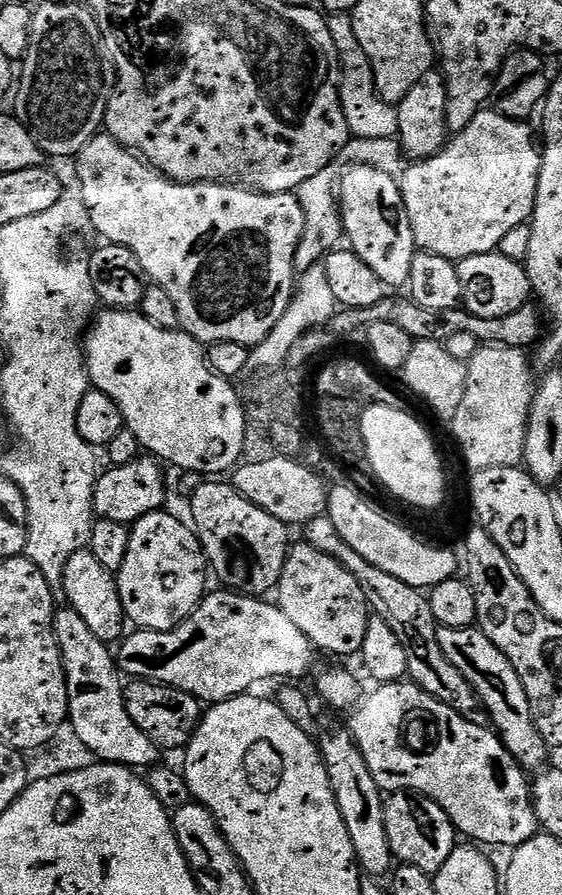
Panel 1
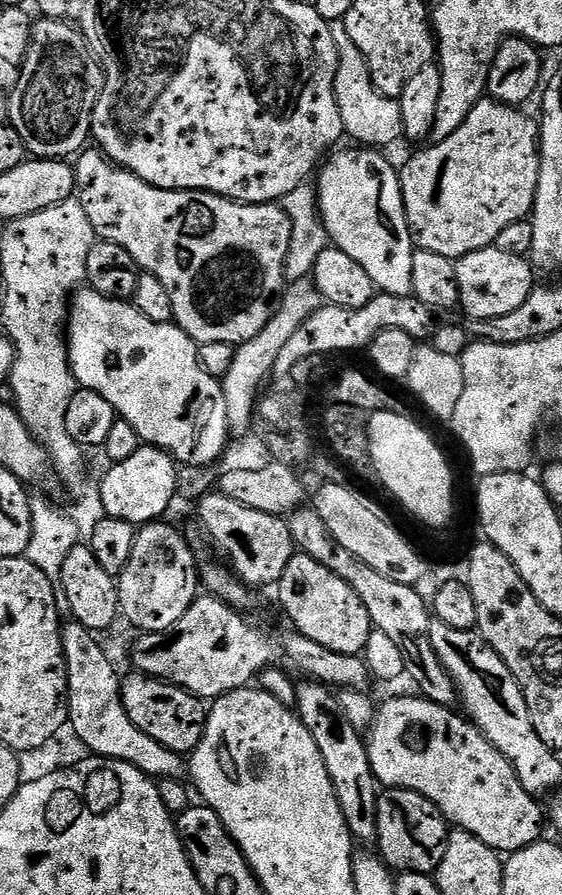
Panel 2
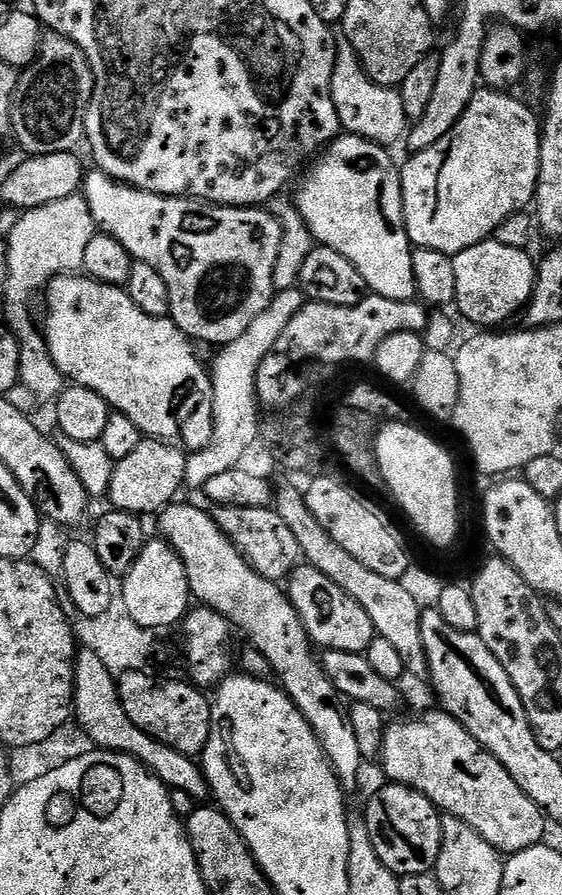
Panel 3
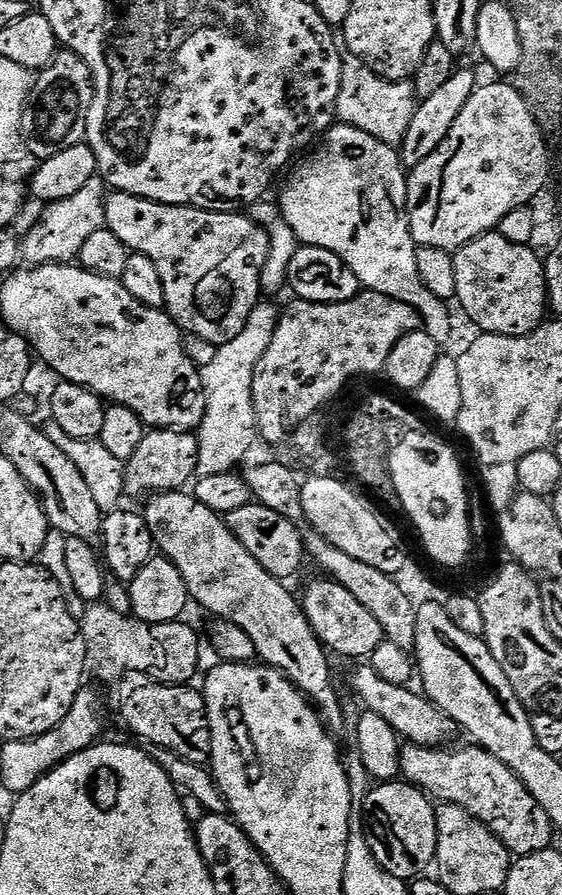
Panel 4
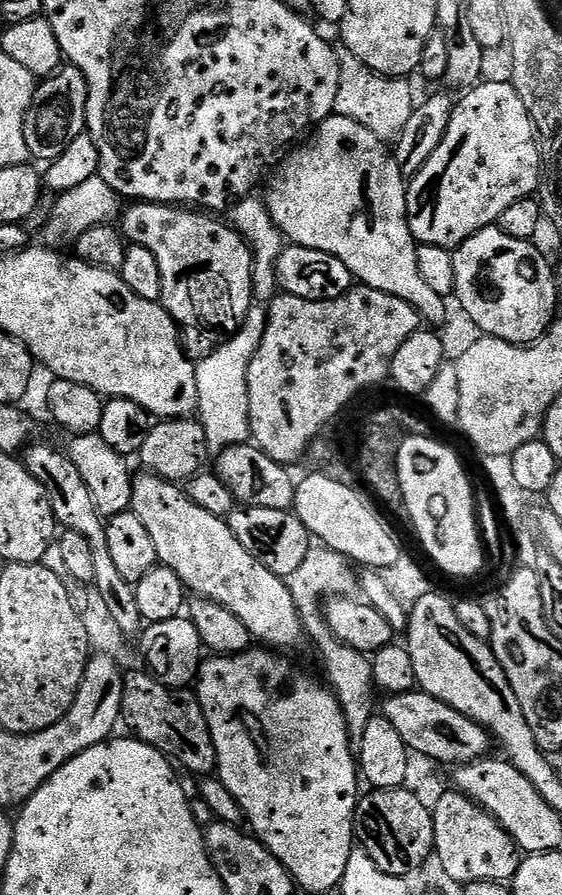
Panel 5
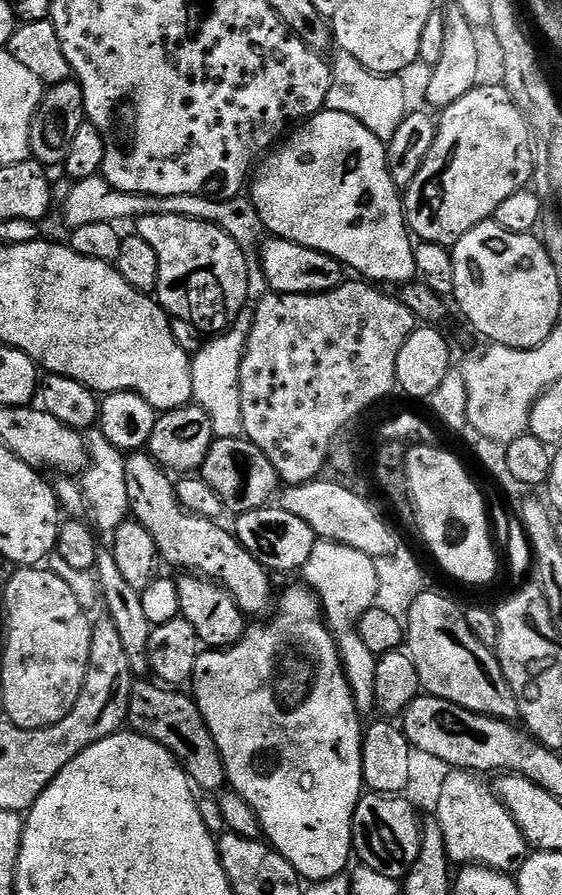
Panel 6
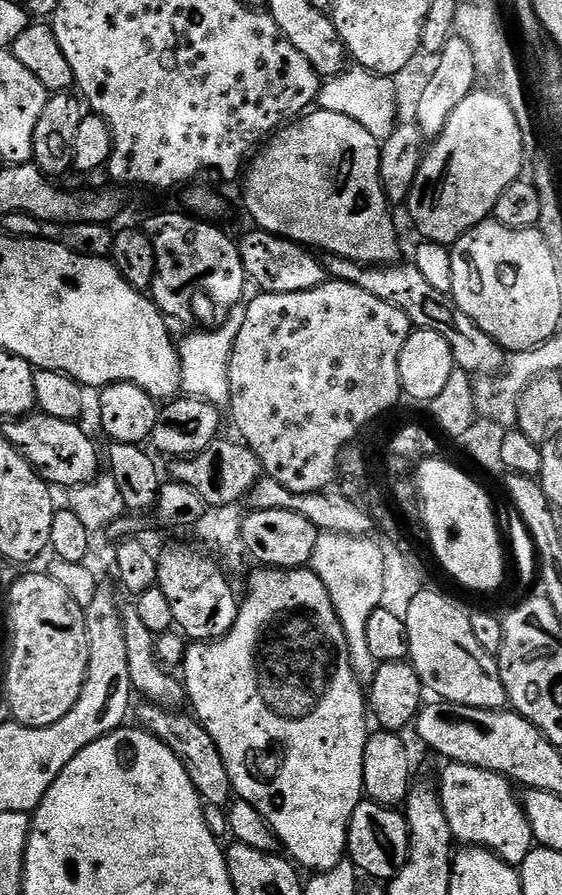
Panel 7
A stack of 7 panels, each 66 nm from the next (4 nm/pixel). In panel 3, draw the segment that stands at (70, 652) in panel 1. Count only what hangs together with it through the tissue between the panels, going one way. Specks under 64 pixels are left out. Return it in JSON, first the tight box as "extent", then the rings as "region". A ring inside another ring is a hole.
{"extent":[74,650,210,802],"region":[[[87,650],[77,651],[76,654],[76,694],[74,697],[74,720],[83,728],[86,735],[93,740],[97,749],[105,752],[121,752],[123,756],[132,756],[140,764],[145,764],[152,775],[159,778],[163,784],[167,784],[172,790],[186,790],[197,802],[204,802],[210,796],[210,780],[202,769],[196,765],[197,761],[193,757],[182,754],[162,742],[158,742],[150,734],[146,734],[126,714],[126,710],[120,701],[120,690],[118,680],[115,675],[108,672],[105,663],[95,653]]]}

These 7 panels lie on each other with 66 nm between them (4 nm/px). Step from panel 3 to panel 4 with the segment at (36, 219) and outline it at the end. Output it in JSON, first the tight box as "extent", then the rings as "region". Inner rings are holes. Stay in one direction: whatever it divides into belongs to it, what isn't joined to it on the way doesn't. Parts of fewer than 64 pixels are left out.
{"extent":[22,178,106,265],"region":[[[97,178],[86,182],[78,194],[70,194],[70,198],[53,200],[47,205],[42,220],[22,238],[22,256],[29,265],[66,264],[79,257],[86,238],[98,229],[105,227],[104,201],[106,185]]]}

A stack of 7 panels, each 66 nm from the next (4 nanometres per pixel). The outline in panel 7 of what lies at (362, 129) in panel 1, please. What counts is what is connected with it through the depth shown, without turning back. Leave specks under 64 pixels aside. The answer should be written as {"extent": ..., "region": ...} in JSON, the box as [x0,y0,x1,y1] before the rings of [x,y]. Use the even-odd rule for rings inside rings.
{"extent":[316,66,400,142],"region":[[[349,66],[342,74],[325,79],[316,96],[319,111],[330,114],[346,114],[346,118],[354,118],[358,126],[366,126],[374,138],[383,142],[390,138],[395,130],[400,112],[400,104],[396,101],[396,83],[391,76],[379,76],[359,66]]]}

